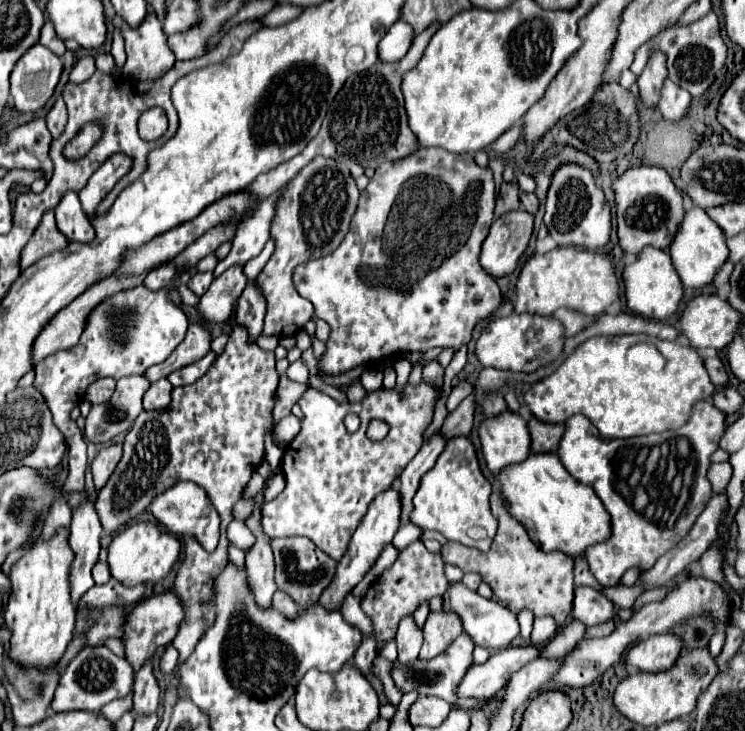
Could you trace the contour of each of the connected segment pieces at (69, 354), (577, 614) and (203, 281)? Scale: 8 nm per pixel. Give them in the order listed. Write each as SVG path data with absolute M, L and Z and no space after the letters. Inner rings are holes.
M138 286L126 292L118 292L112 298L98 304L88 316L86 328L80 336L80 342L68 350L60 350L34 366L36 380L34 386L44 394L48 408L54 416L54 424L64 434L70 452L70 476L64 482L62 490L84 490L84 468L86 460L86 442L82 430L70 420L70 410L84 398L86 388L100 380L100 376L112 376L114 380L130 374L144 374L150 366L166 360L172 350L184 340L188 328L188 318L174 306L166 290L152 292L146 286Z
M578 586L574 590L572 618L580 620L584 626L604 624L616 618L616 606L606 600L598 590L590 586Z
M198 272L198 274L194 274L194 276L190 278L188 288L190 288L196 296L204 296L204 292L210 288L212 280L214 280L212 272Z

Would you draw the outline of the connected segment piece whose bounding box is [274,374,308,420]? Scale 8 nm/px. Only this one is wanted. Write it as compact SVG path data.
M286 374L280 378L280 384L278 384L278 392L276 392L276 406L274 406L274 420L280 420L284 416L290 414L292 406L298 402L298 398L304 394L308 386L306 384L298 384L298 382L292 382Z

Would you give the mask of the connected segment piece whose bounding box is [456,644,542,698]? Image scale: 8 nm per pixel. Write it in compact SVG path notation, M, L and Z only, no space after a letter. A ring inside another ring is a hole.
M508 646L490 656L486 664L474 664L456 690L458 698L492 698L504 688L510 674L518 672L524 664L536 660L542 654L542 646Z

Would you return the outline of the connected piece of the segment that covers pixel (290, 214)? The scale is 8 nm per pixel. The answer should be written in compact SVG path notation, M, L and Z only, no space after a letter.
M322 156L304 166L302 172L286 184L286 190L288 192L276 208L270 230L276 242L276 250L256 278L256 284L260 284L260 292L264 292L268 306L262 334L278 338L282 338L282 334L294 336L314 314L312 302L304 300L292 284L294 268L298 264L306 264L306 260L328 256L328 252L334 252L340 246L340 242L348 234L350 220L356 214L360 198L360 192L348 168L342 162Z

